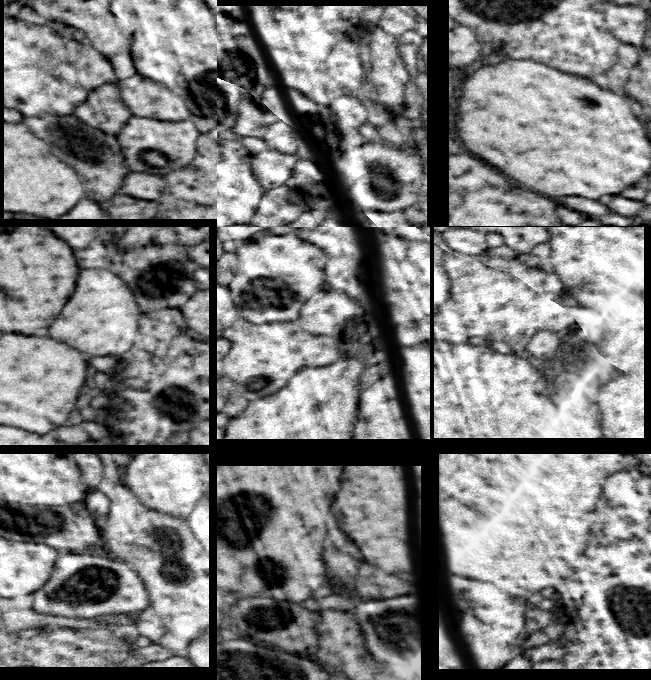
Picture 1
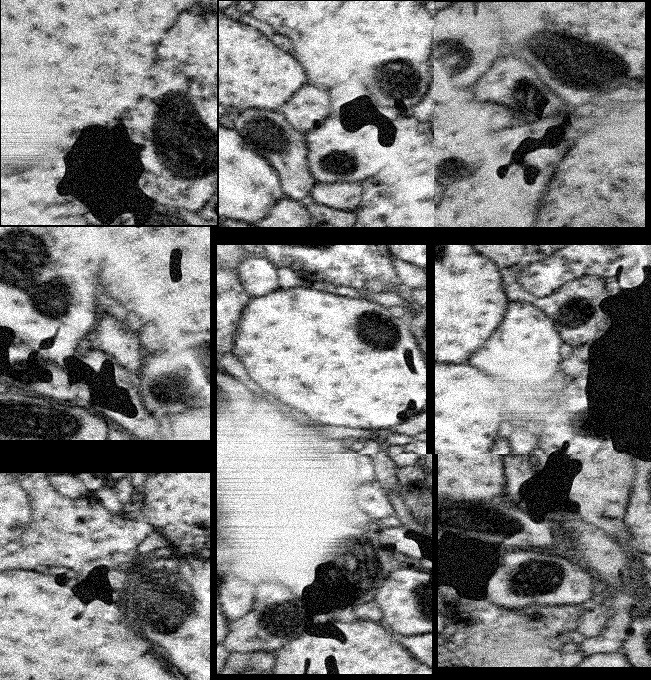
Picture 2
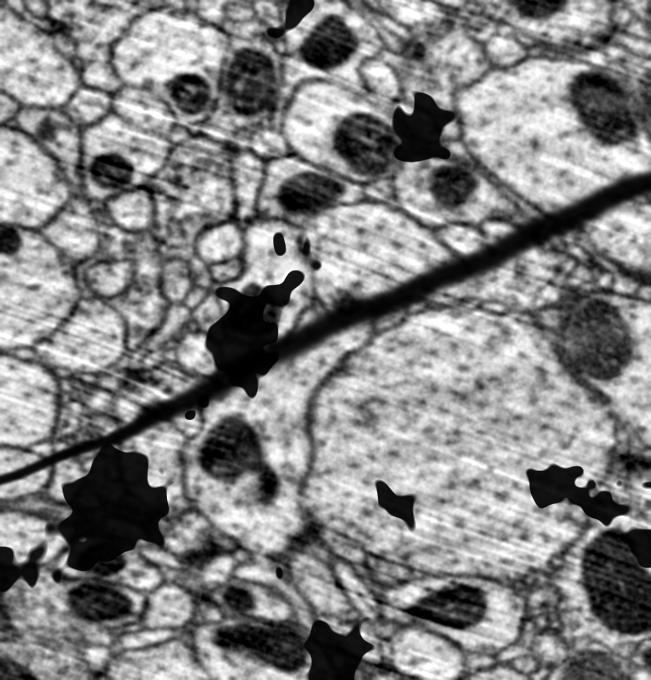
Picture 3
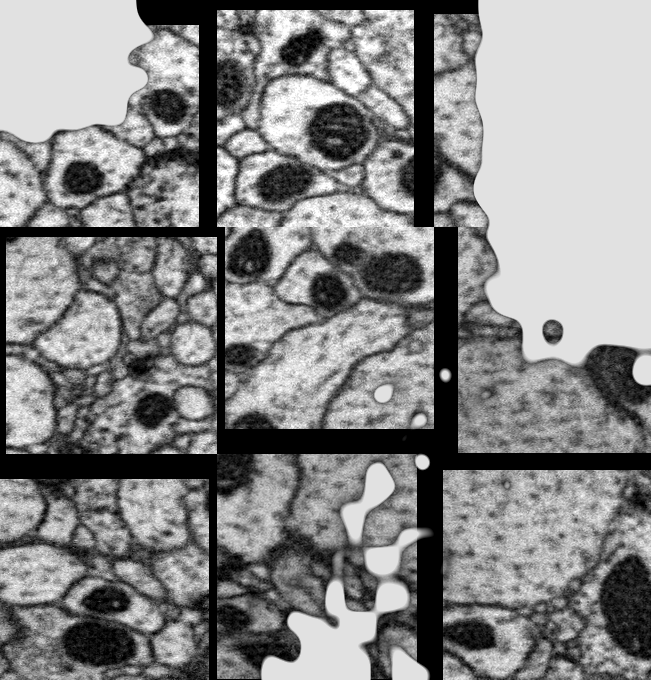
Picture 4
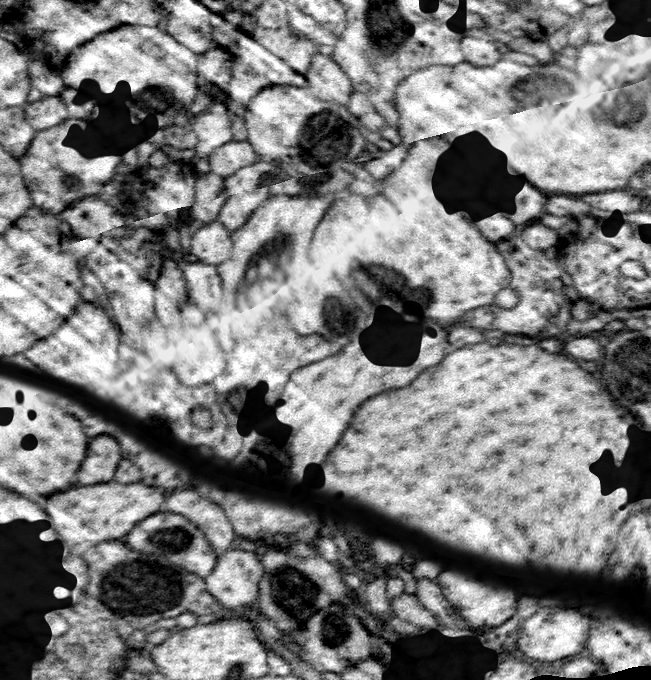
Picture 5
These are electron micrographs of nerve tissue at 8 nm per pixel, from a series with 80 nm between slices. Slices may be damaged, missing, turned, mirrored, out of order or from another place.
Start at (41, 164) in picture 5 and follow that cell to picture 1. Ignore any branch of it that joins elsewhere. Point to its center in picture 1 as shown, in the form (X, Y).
(154, 147)

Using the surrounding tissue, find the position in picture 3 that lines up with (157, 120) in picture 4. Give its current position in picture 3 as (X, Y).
(179, 107)

